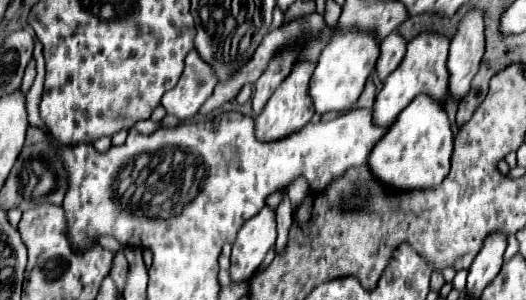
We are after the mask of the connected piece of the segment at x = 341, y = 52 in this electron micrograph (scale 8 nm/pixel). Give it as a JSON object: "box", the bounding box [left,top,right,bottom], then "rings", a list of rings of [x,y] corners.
{"box":[308,29,380,115],"rings":[[[348,29],[344,33],[336,33],[332,37],[332,41],[324,47],[324,51],[318,59],[318,65],[310,77],[308,93],[314,103],[316,113],[324,115],[328,111],[350,109],[358,101],[378,55],[380,55],[380,43],[372,37],[372,33],[358,31],[358,29]]]}

